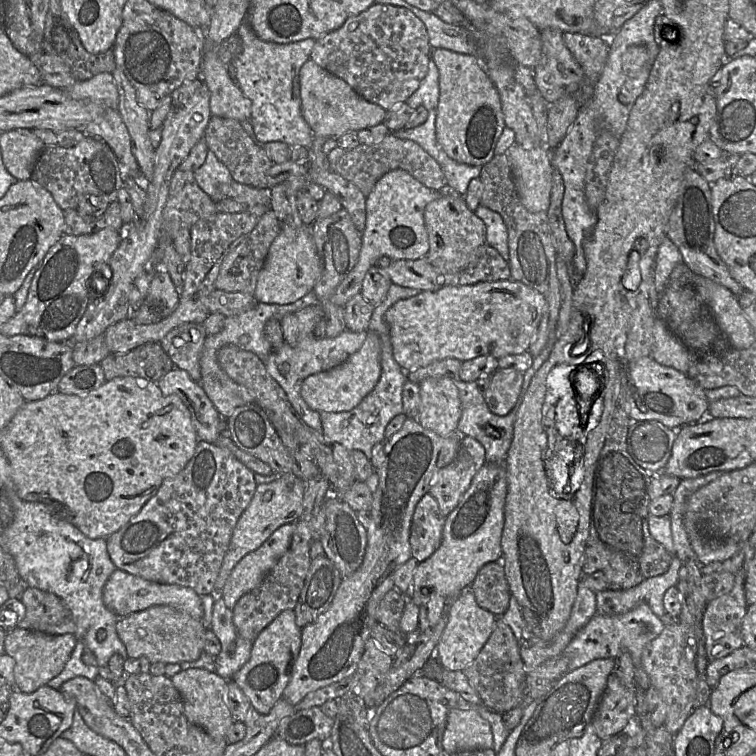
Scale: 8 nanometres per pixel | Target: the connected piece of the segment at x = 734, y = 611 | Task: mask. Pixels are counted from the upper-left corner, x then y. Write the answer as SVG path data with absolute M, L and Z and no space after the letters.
M742 568L736 574L733 589L706 604L702 630L709 661L723 658L745 644L741 634L742 619L748 607L744 578Z

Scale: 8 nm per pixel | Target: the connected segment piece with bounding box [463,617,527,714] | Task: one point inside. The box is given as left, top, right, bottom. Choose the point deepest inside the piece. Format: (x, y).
(498, 674)

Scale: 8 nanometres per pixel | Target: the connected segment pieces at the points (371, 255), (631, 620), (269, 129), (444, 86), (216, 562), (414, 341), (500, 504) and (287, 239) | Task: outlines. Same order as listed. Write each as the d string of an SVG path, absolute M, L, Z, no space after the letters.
M394 169L384 174L375 184L371 193L366 199L366 227L362 233L362 248L359 259L344 278L344 280L337 286L333 302L339 306L345 307L346 304L358 293L361 292L363 279L368 269L371 266L378 265L379 260L386 256L391 260L406 259L414 260L426 257L429 251L428 233L424 221L424 212L426 206L433 200L437 199L443 193L442 190L433 190L403 169Z
M645 602L632 610L619 615L596 613L564 648L561 654L568 658L568 672L588 664L595 659L612 657L616 659L621 652L628 652L634 666L634 683L638 689L646 693L650 680L641 663L644 647L656 638L665 628L660 617L655 615Z
M247 19L241 23L236 33L241 38L242 51L232 61L235 67L235 82L244 96L251 101L250 123L253 127L256 140L260 143L281 141L290 147L311 147L314 136L316 135L304 120L301 113L299 75L304 63L310 59L315 39L308 38L298 42L282 44L267 42L258 38Z
M435 48L431 59L439 71L437 141L451 159L482 167L495 155L496 143L506 127L500 95L476 55Z
M199 441L183 470L173 478L164 480L158 492L140 512L106 539L111 560L118 569L143 579L189 587L200 596L210 594L228 550L233 529L255 494L258 484L254 475L227 449L215 443Z
M509 278L421 291L392 305L385 320L390 328L394 359L404 371L411 371L449 358L464 362L490 355L499 359L528 351L546 304L541 293Z
M486 463L482 466L455 509L446 516L440 546L428 559L419 562L413 576L413 603L421 606L435 594L454 599L464 588L470 587L485 564L501 561L507 491L507 471L504 464Z
M311 225L300 228L284 226L270 246L262 267L254 296L267 304L290 304L314 291L321 274L321 263L316 250Z

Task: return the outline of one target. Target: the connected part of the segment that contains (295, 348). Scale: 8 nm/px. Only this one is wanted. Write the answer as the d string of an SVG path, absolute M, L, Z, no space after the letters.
M346 329L334 338L317 338L314 334L310 334L295 345L285 342L280 349L274 352L279 371L290 384L295 384L297 380L305 380L311 375L332 370L346 362L362 347L368 333L368 330L352 332Z

